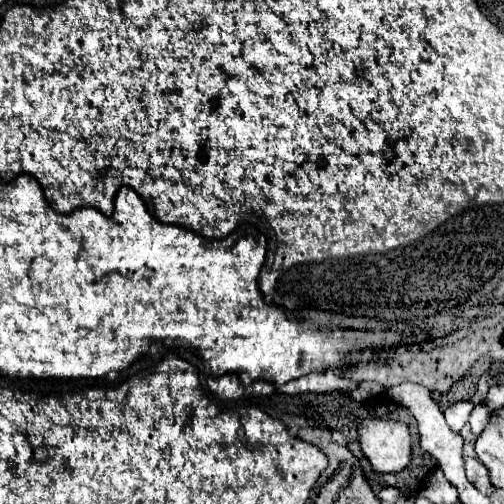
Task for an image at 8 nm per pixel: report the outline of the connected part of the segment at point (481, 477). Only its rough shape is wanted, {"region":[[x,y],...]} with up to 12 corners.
{"region":[[464,457],[468,481],[484,495],[494,493],[486,465]]}

